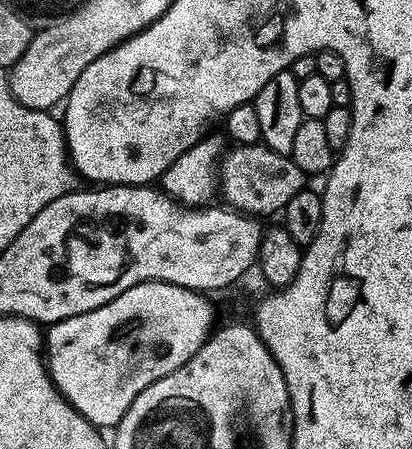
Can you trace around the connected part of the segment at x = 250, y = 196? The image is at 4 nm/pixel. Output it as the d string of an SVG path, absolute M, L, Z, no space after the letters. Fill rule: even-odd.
M238 144L222 155L219 165L219 196L228 207L254 218L280 213L306 187L307 177L289 157L264 144Z

